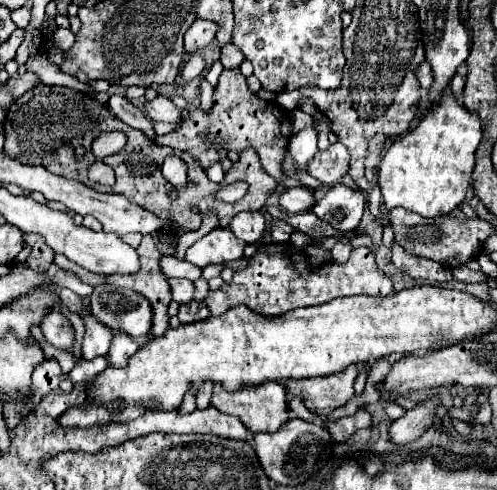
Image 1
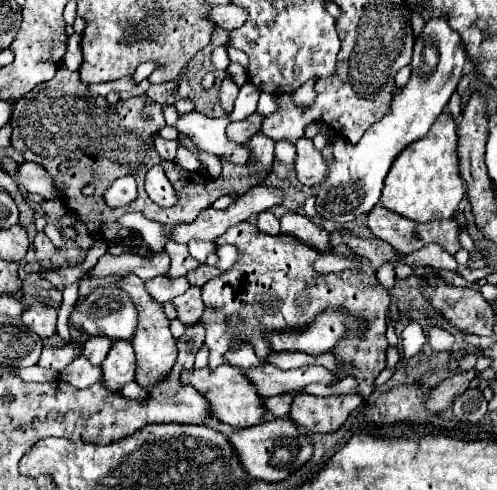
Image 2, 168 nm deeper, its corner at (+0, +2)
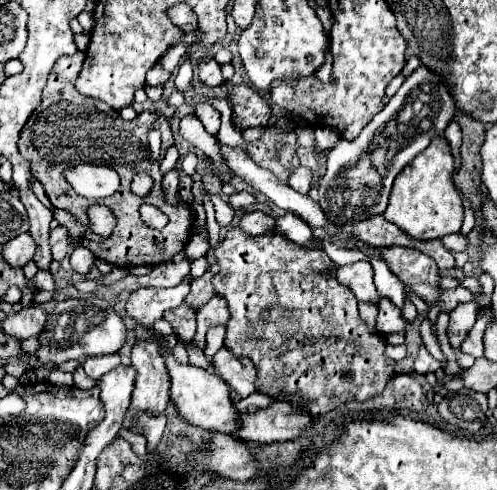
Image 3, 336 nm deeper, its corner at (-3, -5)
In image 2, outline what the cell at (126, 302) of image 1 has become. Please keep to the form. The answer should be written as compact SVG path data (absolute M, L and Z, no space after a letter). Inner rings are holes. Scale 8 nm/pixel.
M99 285L95 287L95 291L91 295L87 295L85 303L77 309L73 309L69 321L73 323L73 327L83 327L89 335L107 335L111 339L131 339L135 329L137 329L137 321L139 321L139 309L135 309L135 303L131 301L131 297L127 297L127 293L123 289L119 289L117 285Z

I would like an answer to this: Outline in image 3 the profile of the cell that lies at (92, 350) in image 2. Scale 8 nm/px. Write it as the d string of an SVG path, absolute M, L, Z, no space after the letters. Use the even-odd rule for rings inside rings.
M110 354L110 356L98 356L98 358L86 358L82 368L86 372L86 376L98 380L100 376L104 376L106 372L114 370L116 366L120 366L120 356L118 354Z

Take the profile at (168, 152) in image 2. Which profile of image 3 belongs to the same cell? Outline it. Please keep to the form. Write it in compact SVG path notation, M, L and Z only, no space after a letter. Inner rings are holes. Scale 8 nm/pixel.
M170 170L164 180L162 180L162 190L164 190L164 196L166 196L166 202L168 204L174 204L178 206L178 172Z

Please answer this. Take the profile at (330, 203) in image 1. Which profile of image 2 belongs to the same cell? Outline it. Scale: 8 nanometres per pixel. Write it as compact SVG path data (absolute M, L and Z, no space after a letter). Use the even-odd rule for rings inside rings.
M445 15L431 17L421 29L419 37L415 39L415 51L413 51L413 61L411 61L413 73L411 73L409 83L401 89L401 93L393 97L391 111L381 121L373 123L357 145L351 145L345 139L337 139L333 143L335 163L331 165L325 181L319 185L319 191L317 191L317 211L321 217L329 221L337 221L337 223L347 223L361 215L371 213L371 209L381 197L383 179L393 159L409 143L427 135L435 119L443 113L445 105L449 103L449 97L453 95L463 75L465 61L467 61L467 51L463 49L463 41L459 33L455 33L449 27L447 17ZM427 43L433 43L437 47L439 63L431 73L425 75L421 73L421 65L423 65L423 49Z

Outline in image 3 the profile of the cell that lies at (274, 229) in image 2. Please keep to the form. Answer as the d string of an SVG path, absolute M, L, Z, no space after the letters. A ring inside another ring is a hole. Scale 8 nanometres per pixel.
M246 212L240 218L240 228L250 236L258 236L274 230L274 218L266 216L264 212L250 212L250 214Z

